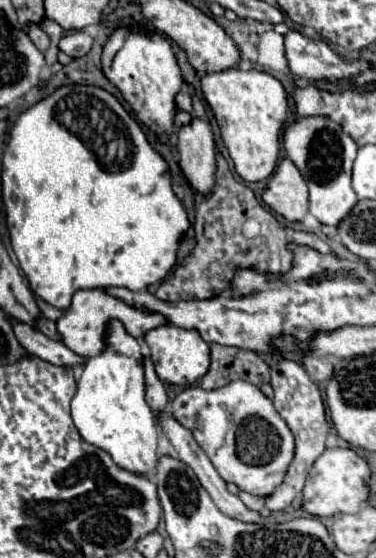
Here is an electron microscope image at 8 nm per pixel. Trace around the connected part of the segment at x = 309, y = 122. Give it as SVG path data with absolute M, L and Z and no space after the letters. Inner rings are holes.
M324 115L296 119L284 129L282 141L286 155L294 161L310 189L310 213L320 223L338 225L358 201L352 189L352 161L356 157L358 145L348 133L344 133L340 123Z

